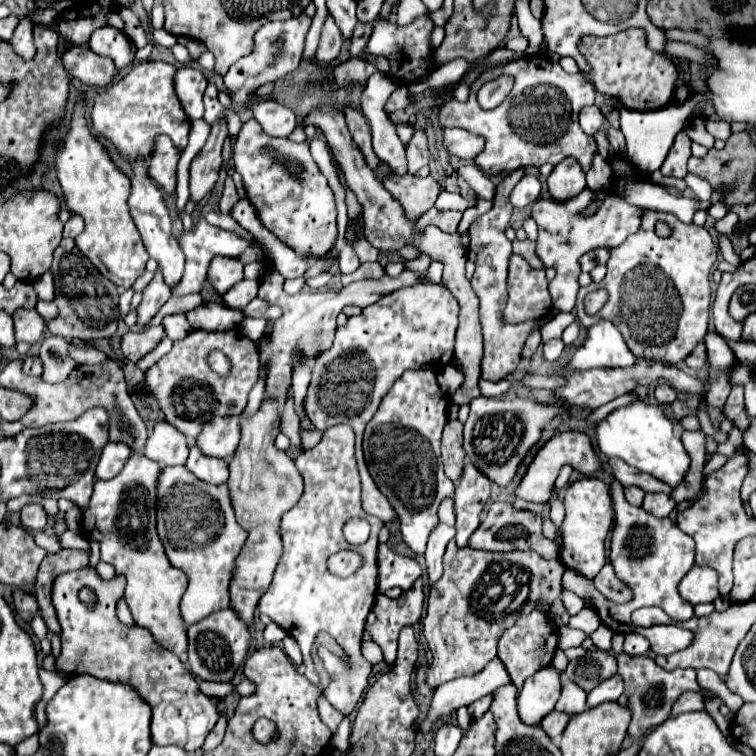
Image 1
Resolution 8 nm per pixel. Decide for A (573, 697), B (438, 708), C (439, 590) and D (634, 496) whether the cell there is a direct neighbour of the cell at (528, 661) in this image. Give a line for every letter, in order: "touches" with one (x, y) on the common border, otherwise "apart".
A: apart
B: touches (505, 668)
C: touches (510, 626)
D: apart

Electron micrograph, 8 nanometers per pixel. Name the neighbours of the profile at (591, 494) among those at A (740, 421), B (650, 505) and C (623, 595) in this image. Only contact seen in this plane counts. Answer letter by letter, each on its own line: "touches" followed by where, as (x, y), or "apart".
A: apart
B: apart
C: touches (599, 570)

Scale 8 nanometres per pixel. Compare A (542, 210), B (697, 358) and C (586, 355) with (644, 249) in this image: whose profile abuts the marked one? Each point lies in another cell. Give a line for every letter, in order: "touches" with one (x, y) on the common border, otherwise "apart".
A: touches (631, 234)
B: touches (692, 350)
C: touches (619, 332)

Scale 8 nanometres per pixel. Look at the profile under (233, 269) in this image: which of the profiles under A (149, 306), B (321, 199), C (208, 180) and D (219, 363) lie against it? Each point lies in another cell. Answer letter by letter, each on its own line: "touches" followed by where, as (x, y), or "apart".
A: apart
B: apart
C: apart
D: apart

